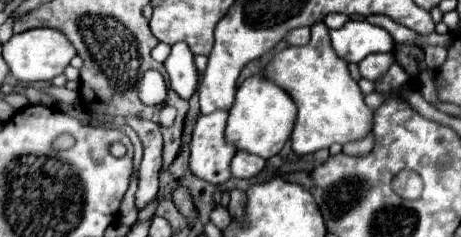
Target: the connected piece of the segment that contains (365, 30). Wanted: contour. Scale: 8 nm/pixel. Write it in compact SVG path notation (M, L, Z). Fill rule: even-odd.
M348 20L342 28L330 30L332 48L346 62L360 62L372 52L392 52L392 36L366 20Z

